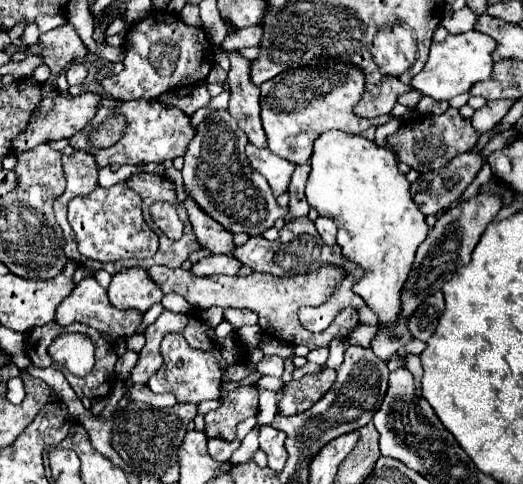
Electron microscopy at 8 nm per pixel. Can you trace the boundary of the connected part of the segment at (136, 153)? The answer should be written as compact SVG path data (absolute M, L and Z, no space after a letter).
M103 100L99 112L95 114L95 122L105 122L111 114L121 114L125 118L125 132L111 148L95 148L89 142L89 128L83 128L75 138L71 138L71 146L77 150L93 152L99 160L99 168L107 164L139 164L139 162L165 162L173 160L177 156L187 154L189 142L195 138L195 126L191 124L191 118L183 114L179 108L165 108L159 100L131 100L131 102L119 102L119 100Z

